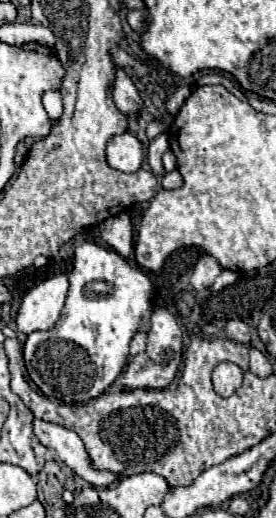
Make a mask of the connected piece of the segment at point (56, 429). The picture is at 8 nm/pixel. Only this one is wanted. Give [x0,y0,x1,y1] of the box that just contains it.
[33,420,117,486]

